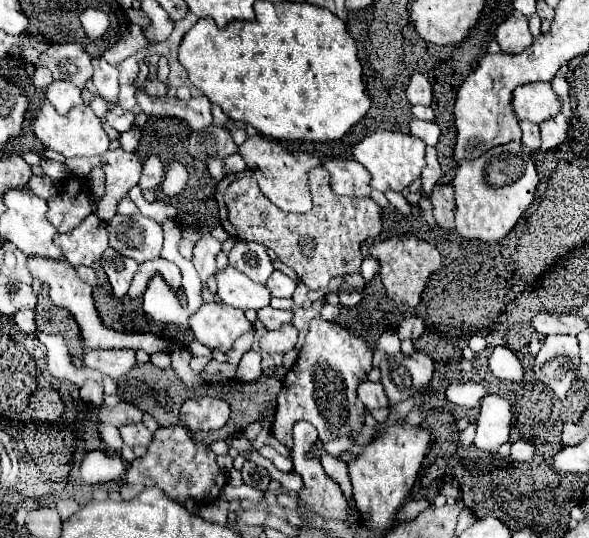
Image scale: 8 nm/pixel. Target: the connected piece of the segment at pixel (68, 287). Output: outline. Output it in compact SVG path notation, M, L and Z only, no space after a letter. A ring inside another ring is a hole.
M29 257L27 265L29 265L29 271L35 279L45 279L45 283L49 285L51 301L55 305L67 309L75 317L75 321L79 325L79 331L81 331L85 351L95 351L95 349L133 349L133 351L137 351L137 349L143 349L149 355L161 353L161 351L169 353L169 343L163 341L161 337L153 335L153 333L119 333L119 331L113 331L113 329L105 327L99 313L97 313L97 309L95 309L95 305L93 305L91 287L77 277L77 271L67 261Z

